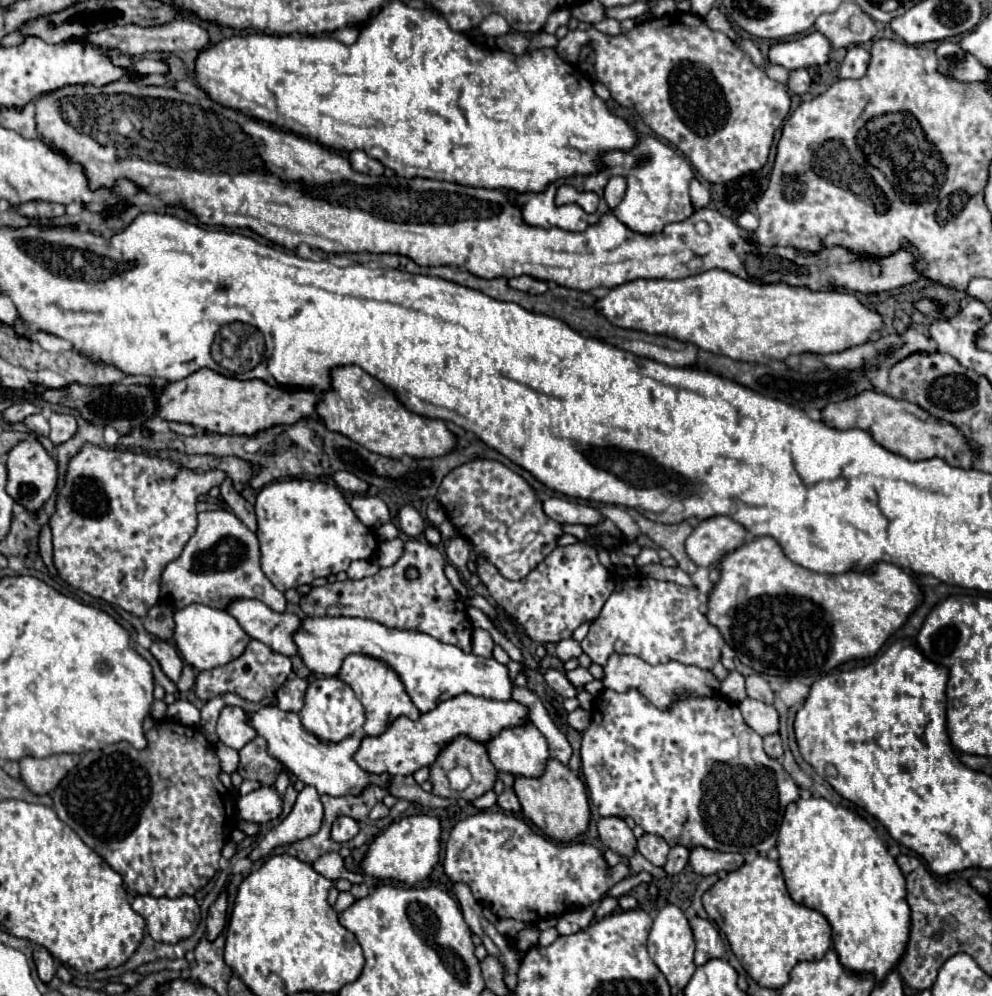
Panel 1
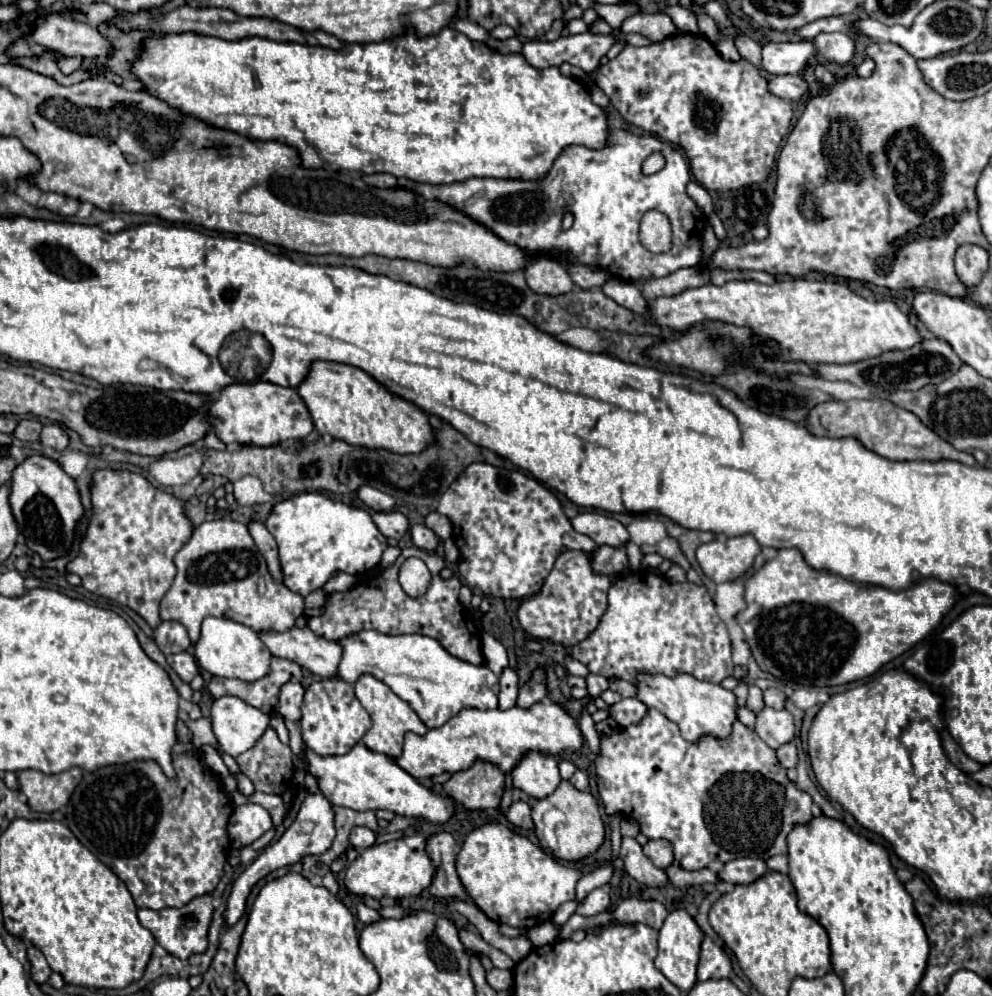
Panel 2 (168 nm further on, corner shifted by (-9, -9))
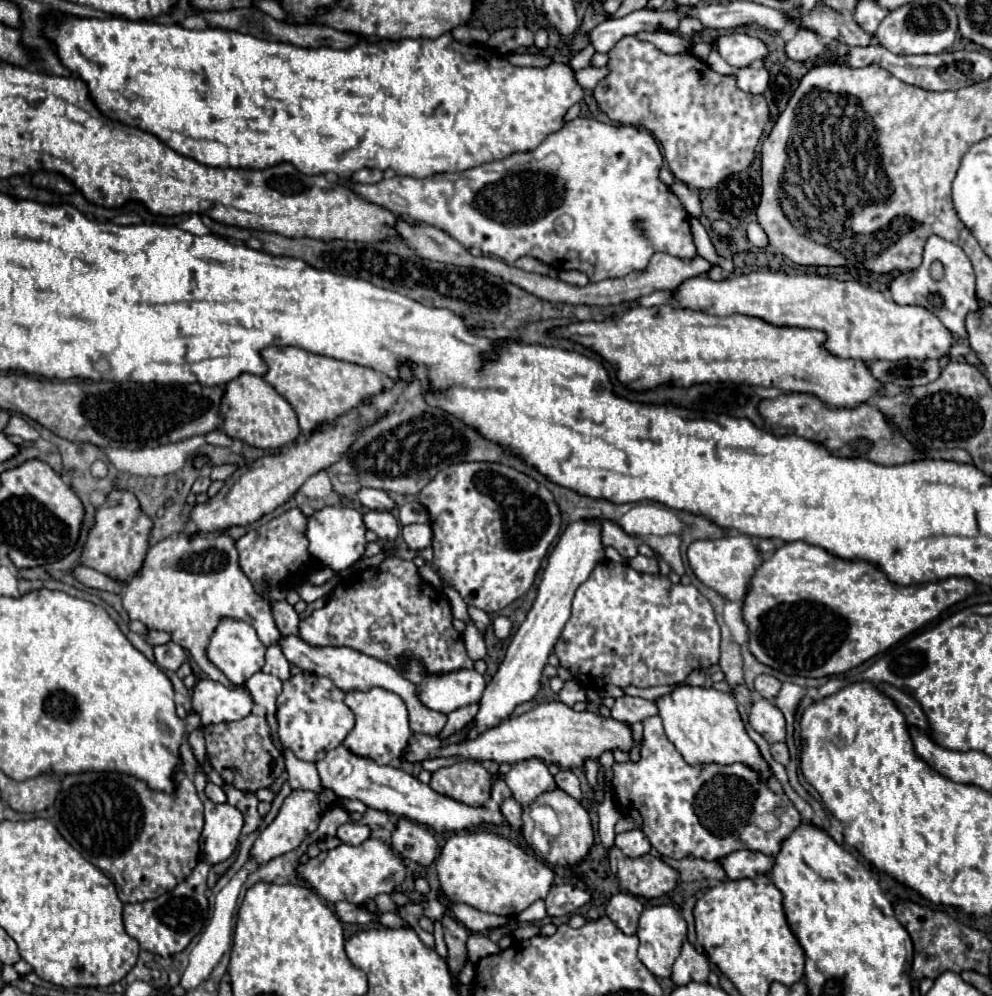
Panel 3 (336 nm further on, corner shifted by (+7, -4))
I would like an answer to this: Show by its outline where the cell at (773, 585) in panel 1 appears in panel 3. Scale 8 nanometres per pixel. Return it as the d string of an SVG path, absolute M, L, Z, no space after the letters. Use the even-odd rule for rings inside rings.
M794 541L778 547L774 555L764 559L750 581L750 589L742 609L744 621L750 629L750 651L760 663L786 675L794 673L800 677L828 677L858 667L860 663L886 651L906 635L922 629L944 609L972 595L974 587L976 583L968 577L952 577L938 583L900 587L892 583L886 573L874 563L862 559L840 559L836 555L830 555L822 547Z

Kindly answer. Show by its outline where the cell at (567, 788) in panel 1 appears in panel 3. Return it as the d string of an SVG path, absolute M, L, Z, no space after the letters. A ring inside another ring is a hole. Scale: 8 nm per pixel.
M562 789L542 793L531 805L524 805L524 819L530 819L530 816L535 822L531 846L538 858L550 865L562 865L562 867L574 867L586 859L586 855L594 843L594 831L592 831L592 823L590 823L586 809L576 799L572 799Z

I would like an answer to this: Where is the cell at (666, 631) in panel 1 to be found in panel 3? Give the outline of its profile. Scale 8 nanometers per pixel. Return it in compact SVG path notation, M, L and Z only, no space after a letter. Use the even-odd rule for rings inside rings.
M602 561L576 589L572 617L562 631L554 653L558 655L560 665L588 689L600 689L604 685L678 685L690 671L708 669L718 663L720 627L712 605L694 585L674 585L664 575L646 575L634 571L628 563Z

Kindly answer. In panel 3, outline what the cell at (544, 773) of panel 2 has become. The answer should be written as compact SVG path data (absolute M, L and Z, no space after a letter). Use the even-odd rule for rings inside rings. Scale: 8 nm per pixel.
M526 759L514 763L512 769L506 773L504 781L510 787L514 799L522 805L530 805L540 793L556 789L554 777L550 775L546 763L540 759Z

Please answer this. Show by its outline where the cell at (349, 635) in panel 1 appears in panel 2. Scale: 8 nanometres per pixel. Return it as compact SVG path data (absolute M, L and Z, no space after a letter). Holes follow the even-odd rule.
M360 630L342 638L342 658L336 678L354 684L360 674L372 674L408 702L428 728L442 726L462 708L498 708L498 676L488 666L474 666L448 654L440 642L424 634L380 634L378 630Z

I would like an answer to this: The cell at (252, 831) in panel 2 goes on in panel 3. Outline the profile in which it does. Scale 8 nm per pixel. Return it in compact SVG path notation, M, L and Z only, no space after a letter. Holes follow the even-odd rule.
M198 763L198 771L194 776L194 785L204 803L204 829L200 835L200 857L210 865L226 861L238 845L238 837L244 825L242 813L228 803L212 803L204 793L207 777Z

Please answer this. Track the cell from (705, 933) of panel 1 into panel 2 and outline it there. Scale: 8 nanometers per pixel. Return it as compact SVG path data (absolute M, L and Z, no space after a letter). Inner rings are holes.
M704 936L700 964L698 964L698 980L710 978L728 978L732 972L732 960L722 946L718 946L712 938Z

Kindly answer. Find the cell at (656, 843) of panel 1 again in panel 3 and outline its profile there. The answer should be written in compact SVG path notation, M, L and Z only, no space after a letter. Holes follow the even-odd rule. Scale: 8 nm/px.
M638 829L616 835L614 845L628 857L642 857L642 855L648 855L648 851L650 851L650 841Z

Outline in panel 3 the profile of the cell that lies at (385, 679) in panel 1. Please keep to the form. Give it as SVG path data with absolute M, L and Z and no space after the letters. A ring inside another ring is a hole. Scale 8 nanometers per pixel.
M374 687L366 693L364 691L346 693L344 701L356 715L356 725L346 735L342 745L360 757L368 757L368 759L376 761L378 765L390 765L392 761L400 759L412 737L412 731L408 725L408 709L406 709L404 701L400 701L400 697L396 697L396 693L380 689L380 687Z

